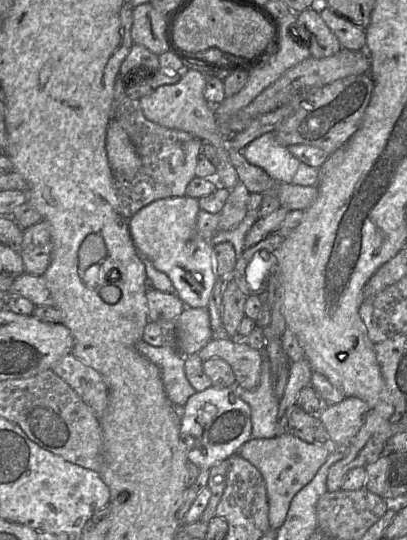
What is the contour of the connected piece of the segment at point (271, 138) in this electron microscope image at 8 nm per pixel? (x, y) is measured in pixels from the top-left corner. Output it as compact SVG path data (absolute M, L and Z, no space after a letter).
M274 131L255 138L240 152L250 164L262 168L276 183L291 183L301 163L288 147L277 142Z

